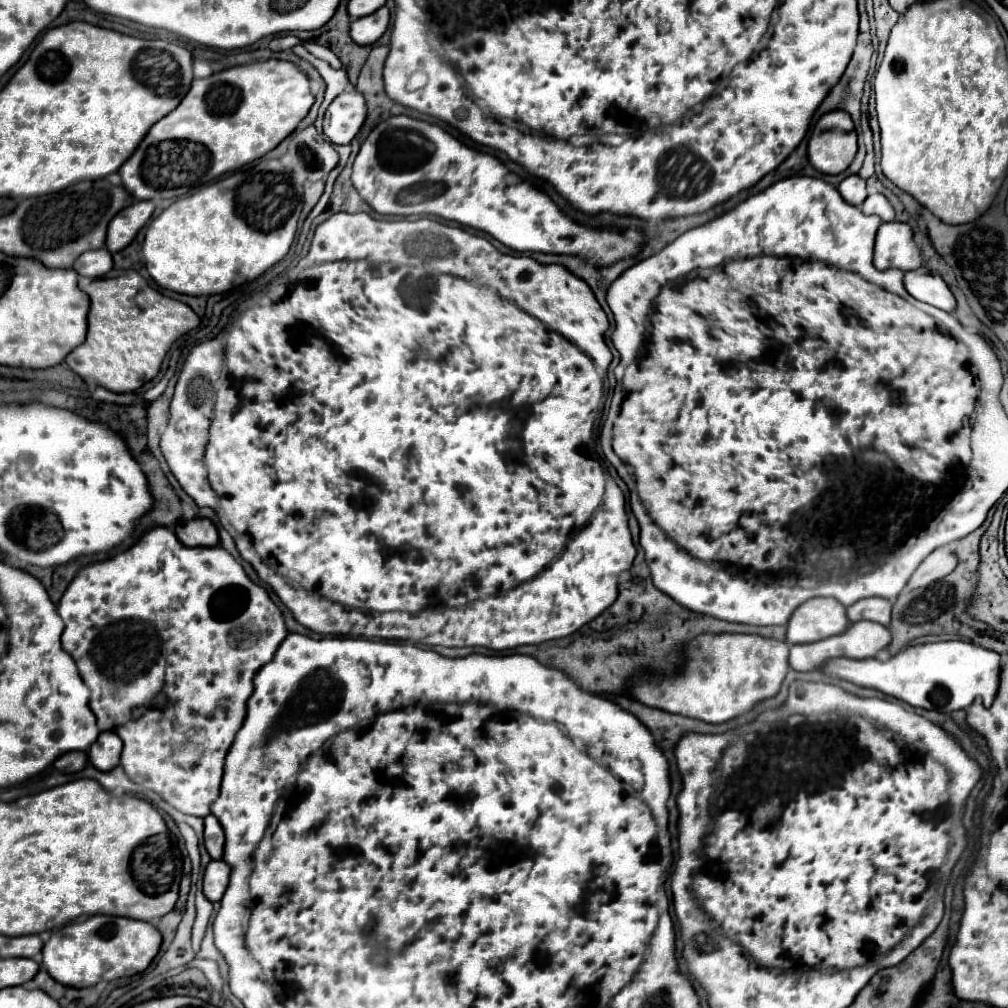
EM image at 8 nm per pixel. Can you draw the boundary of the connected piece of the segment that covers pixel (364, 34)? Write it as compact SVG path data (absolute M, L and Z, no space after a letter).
M381 7L373 15L359 17L351 23L351 39L359 45L373 45L389 27L389 9Z

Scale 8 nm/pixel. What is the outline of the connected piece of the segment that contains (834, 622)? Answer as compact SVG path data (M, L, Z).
M831 597L811 599L795 609L787 625L787 641L815 643L831 635L841 635L849 627L845 607Z

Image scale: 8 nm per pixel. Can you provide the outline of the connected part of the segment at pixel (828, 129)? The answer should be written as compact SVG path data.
M829 111L819 117L807 143L811 165L827 175L849 167L857 153L857 133L847 111Z

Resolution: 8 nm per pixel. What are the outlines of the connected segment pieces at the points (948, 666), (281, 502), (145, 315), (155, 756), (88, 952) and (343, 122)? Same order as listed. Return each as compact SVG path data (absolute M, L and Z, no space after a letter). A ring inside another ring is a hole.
M965 641L927 643L905 647L887 661L831 659L823 671L835 673L841 679L857 683L861 687L879 689L885 695L909 703L911 707L951 713L957 709L971 707L975 699L981 699L985 707L991 707L999 687L999 653L987 651L975 643Z
M373 211L373 215L367 215L367 213L355 213L355 215L351 215L351 213L335 213L335 215L333 215L333 217L329 217L329 219L327 219L327 221L325 221L325 223L321 223L321 225L319 225L319 227L317 227L317 229L315 229L315 235L313 235L313 241L311 241L311 247L309 247L309 253L307 253L307 257L305 257L305 259L303 259L303 261L301 261L301 263L299 263L299 264L298 264L298 265L297 265L297 267L295 267L295 268L294 268L294 269L289 269L289 271L287 271L287 273L283 273L283 275L281 275L281 277L279 277L279 278L278 278L278 275L277 275L277 274L276 274L276 273L272 273L272 270L269 270L269 271L267 271L267 272L265 272L265 273L264 273L264 274L261 274L261 275L259 275L259 277L257 277L257 279L255 279L255 280L253 280L253 281L252 281L252 282L249 282L249 283L247 283L247 284L246 284L246 285L247 285L247 286L248 286L248 287L249 287L249 289L247 289L247 291L246 291L246 292L245 292L245 296L250 296L250 298L247 298L247 297L245 297L245 298L246 298L246 299L245 299L245 300L244 300L244 301L243 301L243 302L242 302L242 303L241 303L241 304L240 304L240 305L239 305L239 306L238 306L238 307L237 307L237 308L236 308L236 309L235 309L235 310L234 310L234 311L233 311L233 313L232 313L232 314L231 314L231 316L230 316L230 318L237 318L237 319L230 319L230 320L229 320L229 323L228 323L228 324L227 324L227 325L226 325L226 327L225 327L225 328L224 328L224 329L223 329L223 330L222 330L222 331L221 331L221 332L220 332L220 333L219 333L219 335L218 335L218 336L217 336L217 337L215 337L215 338L214 338L214 339L211 339L211 340L205 340L205 341L203 341L203 343L199 343L199 345L195 345L195 347L193 347L193 349L191 349L191 353L189 353L189 355L187 355L187 359L185 359L185 365L183 365L183 369L181 369L181 375L179 375L179 381L177 381L177 385L175 385L175 395L173 395L173 401L171 401L171 417L169 417L169 425L167 425L167 429L165 429L165 433L163 433L163 435L161 435L161 453L163 453L163 457L165 457L165 461L167 461L167 465L169 465L169 469L171 469L171 473L173 473L173 475L175 475L175 479L177 479L177 481L179 481L179 485L181 485L181 487L183 487L183 491L185 491L185 493L187 493L187 495L189 495L189 497L193 497L193 499L195 499L195 503L197 503L197 505L199 505L199 507L210 507L210 508L212 508L212 509L213 509L213 510L214 510L214 511L215 511L215 512L216 512L216 513L217 513L217 515L218 515L218 517L219 517L219 520L220 520L220 523L221 523L221 525L222 525L222 526L223 526L223 528L224 528L224 529L226 529L226 530L227 530L227 531L228 531L228 532L229 532L229 533L230 533L230 534L231 534L231 535L232 535L232 536L233 536L233 538L234 538L234 539L235 539L235 543L236 543L236 547L237 547L237 549L238 549L238 551L239 551L239 553L241 553L241 555L243 555L243 559L247 559L247 561L249 561L249 563L251 563L251 565L253 565L253 567L255 567L255 571L257 571L257 573L259 573L259 577L261 577L261 579L263 579L263 581L265 581L265 583L269 583L269 585L271 585L271 587L273 587L273 591L275 591L275 593L277 593L277 595L279 595L279 597L281 597L281 601L283 601L283 603L285 603L285 605L287 605L287 607L289 607L289 609L291 609L291 611L293 611L293 615L295 615L295 619L297 619L297 621L299 621L299 623L303 623L303 625L305 625L305 627L307 627L307 629L311 629L311 631L315 631L315 633L319 633L319 635L323 635L323 636L324 636L324 635L336 635L336 636L351 636L351 637L367 637L367 639L385 639L385 641L411 641L411 643L425 643L425 645L431 645L431 647L433 647L433 645L443 645L443 647L475 647L475 645L477 645L477 647L487 647L487 649L495 649L495 651L503 651L503 649L515 649L515 647L519 647L519 645L539 645L539 643L543 643L543 641L551 641L551 639L561 639L561 637L567 637L567 635L571 635L571 633L575 633L575 631L577 631L577 629L581 629L581 627L583 627L583 625L585 625L585 623L589 623L589 621L591 621L591 619L595 619L595 617L599 617L599 615L601 615L601 613L603 613L603 611L605 611L605 609L607 609L607 607L609 607L609 605L611 605L611 603L613 603L613 601L615 601L615 599L617 599L617 583L619 583L619 575L621 575L621 573L623 573L623 571L627 571L627 569L629 569L629 567L631 567L631 563L633 563L633 559L635 559L635 553L637 553L637 551L635 551L635 545L633 545L633 541L631 541L631 533L629 533L629 527L627 527L627 513L625 513L625 497L623 497L623 491L621 491L621 489L619 489L619 487L617 487L617 483L615 483L615 481L609 481L609 483L607 483L607 495L605 495L605 497L603 497L603 493L605 493L605 475L603 475L603 469L601 469L601 463L599 463L599 459L595 459L595 461L593 461L593 459L589 459L589 457L587 457L587 453L585 453L585 447L587 447L587 443L589 443L589 439L591 439L591 435L593 435L593 425L595 425L595 417L597 417L597 409L599 409L599 401L601 401L601 387L603 387L603 385L601 385L601 377L599 377L599 375L597 375L597 371L595 371L595 365L597 365L597 367L599 367L599 369L603 369L603 371L607 371L607 367L609 367L609 363L611 363L611 351L609 351L609 347L607 347L607 345L605 345L605 331L607 331L607 329L609 329L609 321L607 321L607 315L605 315L605 311L603 311L603 309L601 309L601 305L599 305L599 303L597 303L597 299L595 299L595 295L593 295L593 291L591 291L591 289L589 289L589 285L587 285L587 283L585 283L585 281L583 281L583 279L579 279L579 277L575 277L575 275L573 275L573 273L569 273L569 271L567 271L567 269L565 269L565 267L561 267L561 265L539 265L539 263L537 263L537 261L535 261L535 259L531 259L531 257L511 257L511 255L505 255L505 253L501 253L501 251L497 251L497 249L495 249L495 247L493 247L493 245L491 245L491 243L489 243L489 241L487 241L487 239L485 239L485 237L477 237L477 235L471 235L471 233L467 233L467 231L463 231L463 229L459 229L459 227L449 227L449 225L443 225L443 223L439 223L439 221L437 221L437 220L439 220L439 219L440 219L440 220L441 220L441 217L435 217L435 215L407 215L407 217L403 217L403 215L381 215L381 213L377 213L377 211ZM417 265L421 265L421 272L420 272L420 273L419 273L419 271L417 271L417 269L415 269L415 267L417 267ZM435 273L443 273L443 274L449 274L449 275L452 275L452 276L454 276L454 277L431 277L431 276L433 276L433 275L434 275L434 274L435 274ZM215 379L229 379L229 381L231 381L231 383L229 383L229 387L231 387L231 389L233 389L233 391L237 391L237 393L235 393L235 395L237 395L237 405L233 405L233 407L229 407L229 405L227 405L227 407L223 407L223 405L221 405L221 403L219 403L219 397L217 397L217 391L215 391L215 387L213 387L213 385L215 385ZM581 525L585 525L585 527L582 527L582 528L581 528L581 529L580 529L580 530L579 530L579 531L578 531L578 532L576 532L576 533L575 533L575 534L573 534L573 536L572 536L572 537L571 537L571 543L569 543L569 545L567 545L567 549L565 549L565 551L563 551L563 543L565 543L565 541L567 541L567 535L569 535L569 533L571 533L571 529L575 529L575 527L581 527Z
M112 269L103 277L90 279L79 277L79 287L89 295L88 328L86 339L81 347L73 349L65 363L71 367L73 373L77 373L85 383L93 383L99 387L105 387L113 393L131 393L149 383L161 369L161 363L169 351L169 347L187 331L199 327L199 317L193 313L193 309L177 299L163 295L151 288L147 281L133 269Z
M151 527L127 551L121 551L115 557L111 557L111 559L89 563L83 569L79 569L75 573L75 579L69 583L67 591L63 593L63 597L61 597L59 605L57 605L57 613L59 613L59 617L65 623L65 631L61 635L63 649L73 657L73 661L77 663L77 669L79 669L83 681L85 681L85 685L91 691L89 709L97 717L99 731L109 731L111 729L111 731L115 731L123 739L121 765L123 765L127 777L131 781L139 783L141 787L159 793L169 805L173 805L181 813L195 815L195 817L207 817L211 813L211 803L219 797L225 755L227 755L231 743L235 741L235 735L241 729L243 719L247 715L247 699L253 693L253 677L265 663L269 663L273 659L273 655L277 651L277 645L285 639L285 635L289 635L285 619L283 619L283 613L271 601L271 597L267 595L265 587L253 583L249 579L249 575L245 573L245 569L241 567L241 563L229 551L225 551L221 545L215 545L215 547L183 547L183 543L179 543L179 539L175 537L175 533L171 529L167 529L167 527ZM137 587L141 587L145 591L145 599L151 601L149 605L137 605ZM159 695L163 695L165 697L163 701L169 703L167 711L163 711L165 717L159 717L161 711L159 713L157 711L151 713L149 709L143 715L135 717L133 711L137 707L145 707L151 701L159 701Z
M93 915L83 923L65 925L53 931L43 945L43 965L49 975L69 987L91 987L99 981L113 981L143 973L159 953L161 933L145 921Z
M355 87L345 89L333 99L323 117L323 133L329 141L347 145L359 133L367 115L367 101Z

